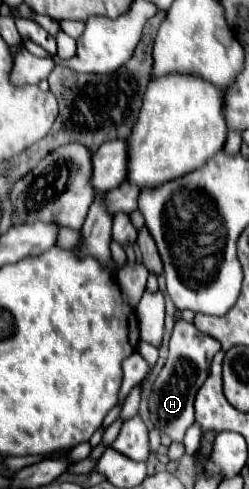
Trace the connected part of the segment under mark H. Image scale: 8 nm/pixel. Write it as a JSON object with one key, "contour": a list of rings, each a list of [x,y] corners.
{"contour":[[[177,320],[171,340],[169,340],[169,356],[159,372],[159,376],[153,382],[153,392],[149,398],[149,412],[151,418],[155,418],[155,424],[165,432],[173,442],[183,442],[183,436],[187,428],[195,422],[193,418],[193,400],[195,392],[207,378],[211,360],[211,354],[217,354],[221,350],[221,344],[213,336],[205,336],[201,330],[195,328],[193,322]]]}

